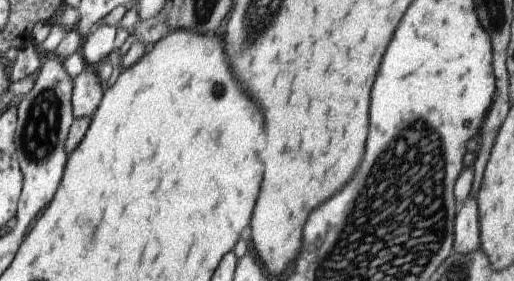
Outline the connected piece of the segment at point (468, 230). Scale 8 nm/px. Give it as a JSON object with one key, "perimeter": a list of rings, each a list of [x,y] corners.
{"perimeter":[[[468,196],[454,222],[454,248],[458,252],[472,252],[480,249],[480,233],[477,198]]]}

